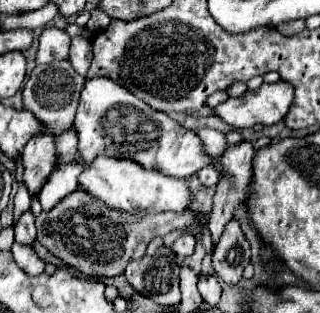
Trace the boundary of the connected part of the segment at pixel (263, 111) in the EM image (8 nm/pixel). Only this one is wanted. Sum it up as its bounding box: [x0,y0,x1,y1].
[212,82,294,130]

